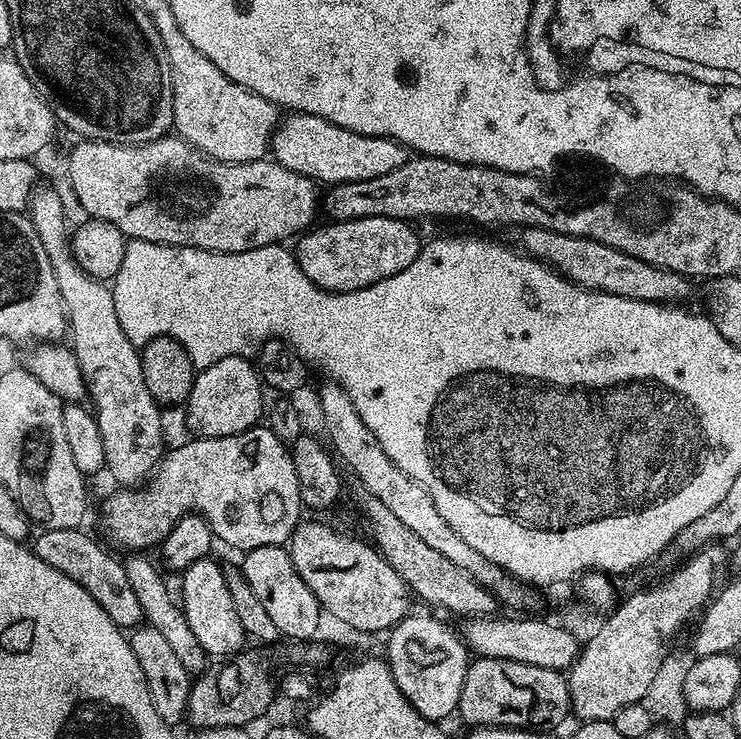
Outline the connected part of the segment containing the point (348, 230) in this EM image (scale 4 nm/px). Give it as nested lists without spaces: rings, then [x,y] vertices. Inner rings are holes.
[[[367,216],[357,220],[338,220],[328,222],[325,228],[321,226],[313,227],[305,231],[303,235],[295,241],[294,255],[302,274],[327,292],[353,292],[362,290],[374,282],[382,282],[382,278],[390,278],[398,274],[398,270],[406,270],[414,258],[418,258],[422,247],[422,239],[415,232],[413,225],[406,220],[390,218],[389,216]]]

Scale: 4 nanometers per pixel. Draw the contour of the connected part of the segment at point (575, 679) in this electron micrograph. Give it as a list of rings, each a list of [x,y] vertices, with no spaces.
[[[705,546],[691,553],[681,568],[674,569],[657,584],[624,601],[621,599],[605,615],[609,616],[601,622],[600,629],[588,641],[583,641],[579,656],[566,672],[572,699],[570,712],[577,716],[577,721],[611,720],[622,706],[641,703],[658,666],[670,652],[668,643],[675,638],[676,631],[713,599],[716,567],[724,560],[720,548],[723,547]]]

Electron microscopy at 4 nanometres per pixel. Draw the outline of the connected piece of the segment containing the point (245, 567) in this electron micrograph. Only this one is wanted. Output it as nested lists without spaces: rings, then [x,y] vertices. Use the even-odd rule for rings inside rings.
[[[275,544],[274,546],[258,546],[243,553],[242,571],[246,582],[250,582],[250,590],[262,602],[262,607],[270,614],[271,621],[277,626],[281,637],[292,642],[308,642],[320,628],[322,609],[318,598],[302,582],[298,570],[294,570],[294,562],[290,558],[287,547]]]

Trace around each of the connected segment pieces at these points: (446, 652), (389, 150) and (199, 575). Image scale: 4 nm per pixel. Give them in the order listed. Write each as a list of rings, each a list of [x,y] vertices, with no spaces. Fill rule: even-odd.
[[[410,614],[399,620],[387,633],[388,669],[398,682],[398,690],[406,694],[406,702],[433,722],[444,722],[448,715],[460,707],[462,682],[466,682],[466,670],[470,663],[470,649],[459,635],[456,636],[440,620],[432,616]]]
[[[305,112],[285,116],[288,117],[285,120],[283,117],[282,122],[277,123],[272,134],[271,159],[286,166],[286,170],[294,170],[294,174],[315,180],[317,185],[331,186],[346,182],[366,182],[366,178],[382,178],[382,174],[398,170],[398,166],[410,159],[409,149],[397,140],[354,134],[342,126],[334,126],[334,122],[326,118]]]
[[[214,560],[194,562],[194,566],[182,574],[184,581],[180,584],[180,592],[178,588],[178,600],[186,614],[186,622],[190,622],[190,630],[194,630],[194,638],[202,642],[202,650],[212,658],[231,658],[245,647],[246,635],[230,598],[230,586],[226,586],[225,569],[219,568]]]

